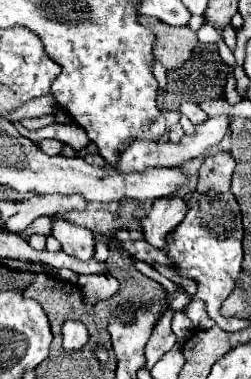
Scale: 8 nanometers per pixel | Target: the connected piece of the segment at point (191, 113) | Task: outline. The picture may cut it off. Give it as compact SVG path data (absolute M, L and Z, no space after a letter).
M184 103L180 107L180 111L182 111L182 115L186 115L192 121L192 125L200 125L204 119L208 119L208 113L204 113L200 109L200 105L194 105L194 103Z

